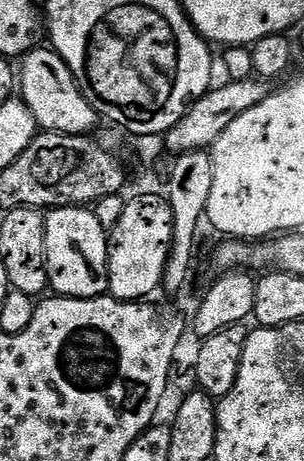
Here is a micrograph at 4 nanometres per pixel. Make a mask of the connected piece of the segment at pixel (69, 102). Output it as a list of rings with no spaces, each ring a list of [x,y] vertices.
[[[36,48],[23,55],[17,62],[17,90],[27,111],[35,118],[40,131],[52,134],[92,133],[91,129],[101,122],[99,114],[85,100],[79,85],[71,77],[65,60],[50,48]]]

